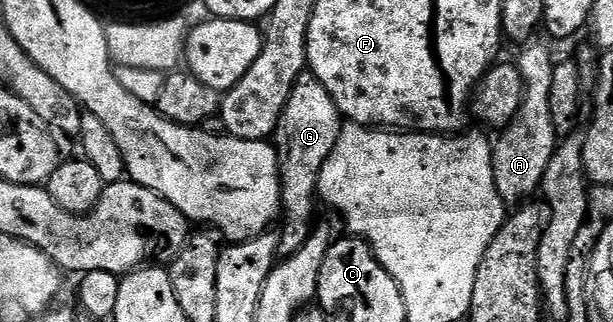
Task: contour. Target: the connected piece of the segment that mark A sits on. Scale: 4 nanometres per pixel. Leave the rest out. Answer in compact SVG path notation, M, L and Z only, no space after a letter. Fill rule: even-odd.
M535 44L526 46L517 58L517 66L525 83L525 96L519 113L500 132L501 140L496 140L493 149L495 185L502 200L509 205L517 205L536 196L533 194L540 189L553 154L556 156L559 151L559 136L551 117L551 77L555 63L549 60L547 48Z

